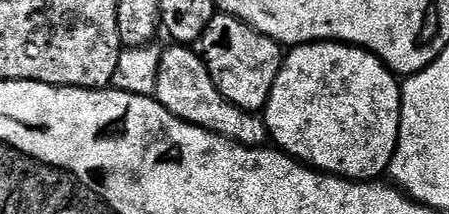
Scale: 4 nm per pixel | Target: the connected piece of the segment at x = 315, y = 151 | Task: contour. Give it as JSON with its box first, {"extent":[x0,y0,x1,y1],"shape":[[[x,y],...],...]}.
{"extent":[264,42,402,182],"shape":[[[319,42],[316,44],[299,44],[291,47],[285,53],[282,61],[280,74],[276,74],[276,82],[272,86],[272,94],[268,98],[264,109],[264,119],[269,139],[281,151],[287,152],[289,156],[302,161],[303,164],[317,168],[318,171],[331,176],[342,176],[346,180],[364,180],[367,182],[377,181],[387,175],[392,154],[396,150],[396,142],[400,134],[400,106],[402,105],[402,90],[400,80],[395,73],[391,72],[373,52],[367,52],[365,48],[355,48],[353,44],[341,42]]]}

